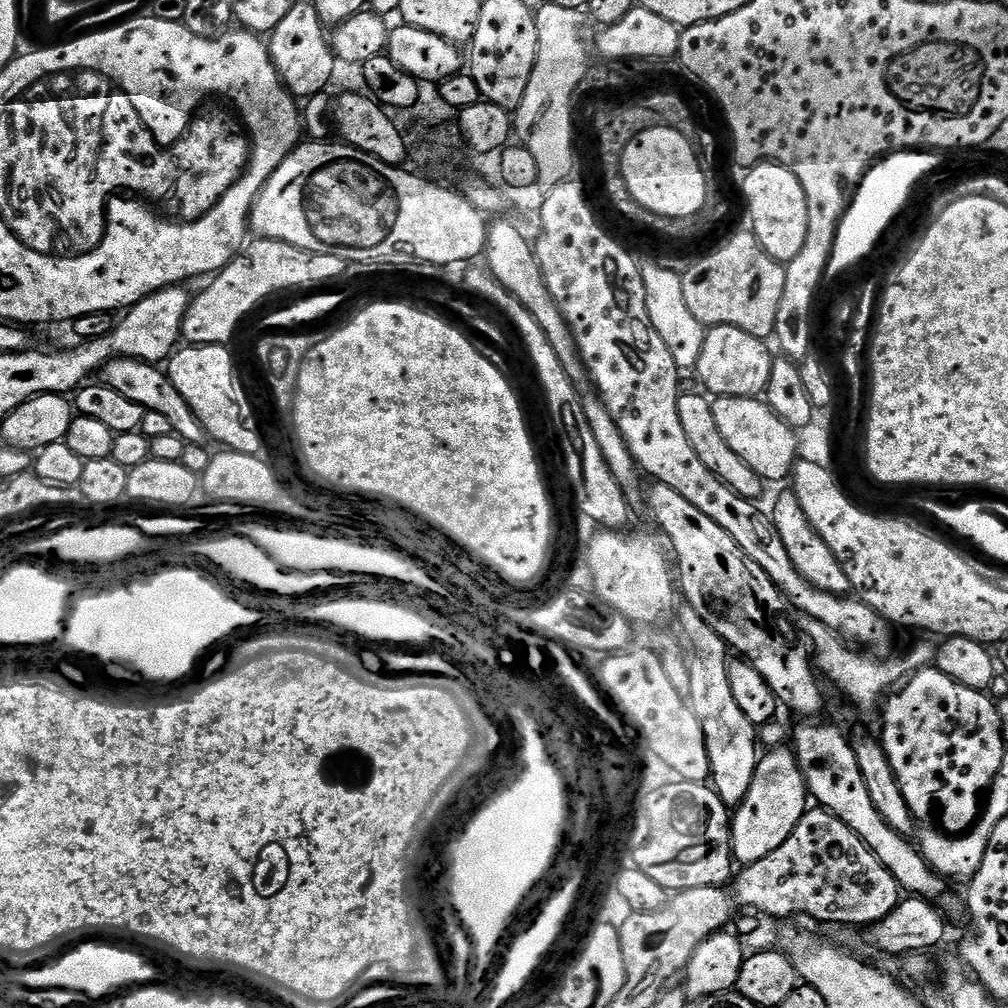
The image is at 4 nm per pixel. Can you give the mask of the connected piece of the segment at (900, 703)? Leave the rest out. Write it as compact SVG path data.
M927 666L913 673L903 686L897 687L883 701L883 706L884 753L913 817L919 823L921 820L924 824L932 824L928 826L944 834L967 832L977 819L982 797L992 787L1006 759L1006 741L1002 738L1002 726L998 722L996 700L984 692L954 682L954 678L942 674L935 666Z

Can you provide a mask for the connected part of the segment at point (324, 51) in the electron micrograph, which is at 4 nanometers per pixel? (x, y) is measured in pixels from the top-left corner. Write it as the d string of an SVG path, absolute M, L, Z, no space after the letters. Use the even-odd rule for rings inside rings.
M298 2L282 22L267 37L268 53L289 92L297 98L307 98L324 92L336 72L338 61L332 50L323 18L311 2Z

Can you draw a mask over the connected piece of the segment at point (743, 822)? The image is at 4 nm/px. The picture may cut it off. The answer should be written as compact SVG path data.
M788 746L765 751L757 762L749 793L730 820L733 857L739 863L741 860L741 865L747 866L766 858L766 854L774 854L774 850L778 850L778 846L782 846L782 842L794 834L794 826L798 826L809 808L808 787L800 772L795 751Z

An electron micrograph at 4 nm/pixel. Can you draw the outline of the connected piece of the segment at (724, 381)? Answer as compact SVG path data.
M711 325L705 331L702 354L698 354L694 369L694 375L704 383L703 391L713 397L738 398L756 398L767 393L774 353L764 344L767 343L761 337L746 334L746 330L738 330L738 326Z

